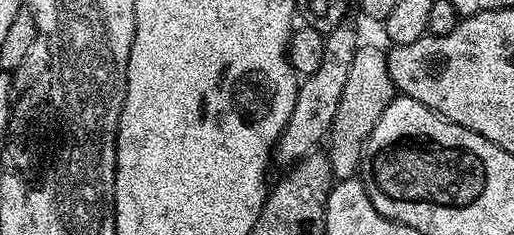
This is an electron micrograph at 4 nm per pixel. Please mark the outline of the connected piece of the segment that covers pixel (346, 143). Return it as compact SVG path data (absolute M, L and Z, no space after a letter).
M365 43L358 44L355 60L351 62L351 72L347 74L347 84L343 86L343 95L339 99L339 107L335 111L333 126L329 128L327 138L327 146L329 145L327 156L337 181L346 181L349 177L358 176L371 131L375 131L379 115L387 111L394 96L395 90L386 50L376 49L375 46Z

